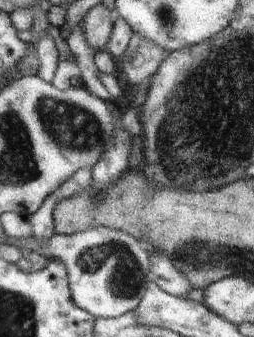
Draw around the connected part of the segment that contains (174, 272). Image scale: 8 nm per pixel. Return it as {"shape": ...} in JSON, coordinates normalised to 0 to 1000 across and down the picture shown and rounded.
{"shape":[[[626,748],[591,754],[591,766],[594,807],[602,807],[594,831],[657,872],[736,887],[736,872],[756,861],[736,819],[665,766],[650,766]]]}

